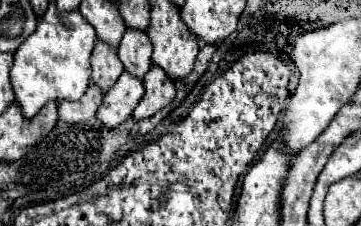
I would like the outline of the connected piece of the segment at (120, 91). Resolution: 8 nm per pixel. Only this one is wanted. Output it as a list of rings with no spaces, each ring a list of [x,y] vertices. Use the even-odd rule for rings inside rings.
[[[124,72],[118,78],[118,82],[104,94],[102,104],[96,112],[96,118],[108,130],[118,128],[122,122],[128,120],[128,116],[132,116],[142,94],[144,94],[142,82],[132,80],[132,76],[128,76],[128,72]]]

